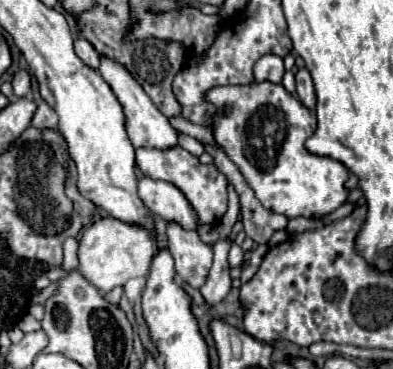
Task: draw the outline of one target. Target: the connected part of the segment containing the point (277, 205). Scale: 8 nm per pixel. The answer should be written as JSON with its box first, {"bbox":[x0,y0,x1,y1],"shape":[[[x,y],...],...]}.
{"bbox":[205,84,349,218],"shape":[[[281,84],[217,86],[205,98],[225,110],[225,116],[213,116],[213,134],[265,208],[287,218],[311,218],[311,214],[329,214],[347,200],[349,192],[343,184],[349,172],[341,162],[305,150],[305,140],[315,132],[317,120]]]}

